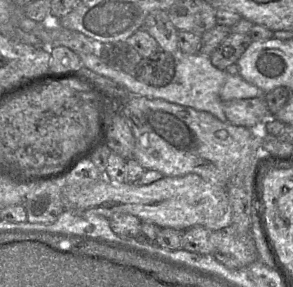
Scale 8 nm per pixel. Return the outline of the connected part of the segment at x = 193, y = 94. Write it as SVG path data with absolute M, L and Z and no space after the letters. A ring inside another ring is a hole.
M178 46L172 55L176 62L175 74L171 82L163 87L147 85L136 79L133 73L126 73L118 68L112 68L93 54L80 55L79 57L82 62L82 67L95 74L112 79L118 86L131 93L145 96L148 99L160 99L198 111L209 112L217 119L226 122L222 99L220 97L220 90L227 75L226 71L216 68L208 56L202 55L201 53L191 55L184 54Z

